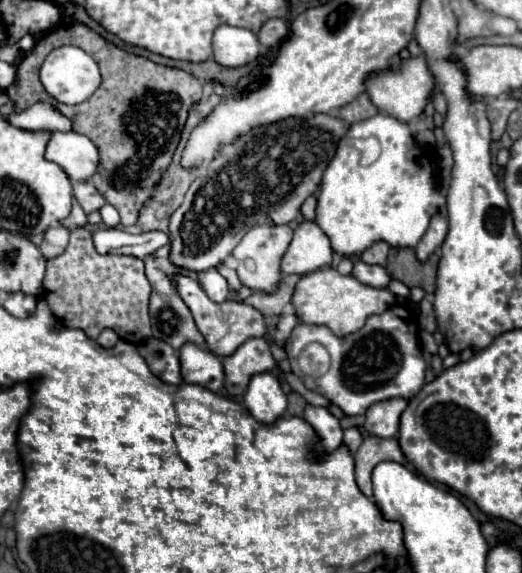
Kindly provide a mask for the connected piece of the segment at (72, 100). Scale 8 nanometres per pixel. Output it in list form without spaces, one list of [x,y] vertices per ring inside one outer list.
[[[60,46],[48,54],[48,58],[42,64],[40,70],[40,80],[46,88],[46,92],[56,98],[62,104],[80,104],[88,100],[94,90],[100,86],[100,70],[98,64],[92,60],[90,54],[86,54],[78,46]]]

